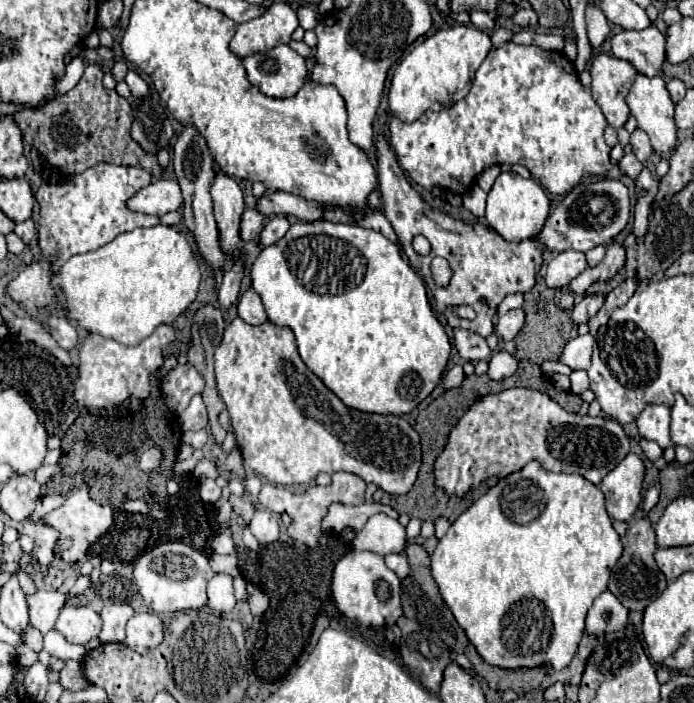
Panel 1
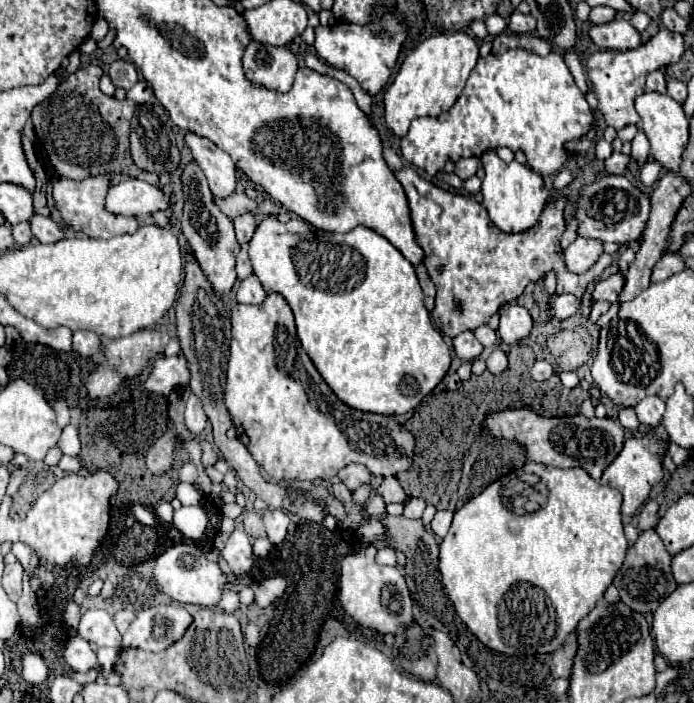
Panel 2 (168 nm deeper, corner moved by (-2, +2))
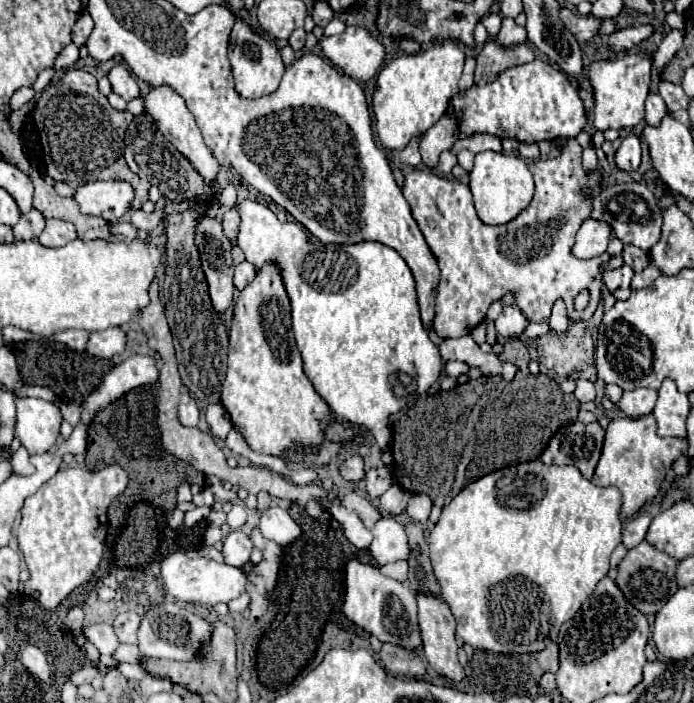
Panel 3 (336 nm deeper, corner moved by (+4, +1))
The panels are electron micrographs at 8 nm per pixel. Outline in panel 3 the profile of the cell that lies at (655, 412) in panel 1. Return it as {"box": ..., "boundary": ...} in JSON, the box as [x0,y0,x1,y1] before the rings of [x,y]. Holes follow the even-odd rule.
{"box":[619,389,657,417],"boundary":[[[633,389],[633,391],[623,391],[621,399],[619,399],[619,409],[627,415],[627,417],[639,417],[639,415],[647,415],[653,411],[655,407],[655,399],[657,399],[657,391],[655,389]]]}

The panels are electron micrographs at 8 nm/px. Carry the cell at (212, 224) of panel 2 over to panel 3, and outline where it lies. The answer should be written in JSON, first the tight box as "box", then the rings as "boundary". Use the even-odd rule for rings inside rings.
{"box":[195,217,235,315],"boundary":[[[205,217],[197,225],[195,243],[201,253],[213,309],[223,315],[231,307],[235,291],[229,239],[223,235],[223,229],[219,227],[219,221],[215,217]]]}

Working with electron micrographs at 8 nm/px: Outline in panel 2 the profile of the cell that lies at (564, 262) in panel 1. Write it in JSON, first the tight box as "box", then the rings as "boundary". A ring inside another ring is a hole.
{"box":[563,238,603,274],"boundary":[[[577,238],[565,252],[563,252],[563,262],[569,272],[573,274],[583,274],[587,272],[597,258],[603,254],[601,242],[593,242],[587,238]]]}

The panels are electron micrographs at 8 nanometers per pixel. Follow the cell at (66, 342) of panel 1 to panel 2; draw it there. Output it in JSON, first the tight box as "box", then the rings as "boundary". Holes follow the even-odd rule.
{"box":[71,330,101,356],"boundary":[[[75,330],[71,340],[73,340],[73,350],[81,356],[91,356],[101,346],[101,338],[95,332],[87,332],[87,330]]]}

